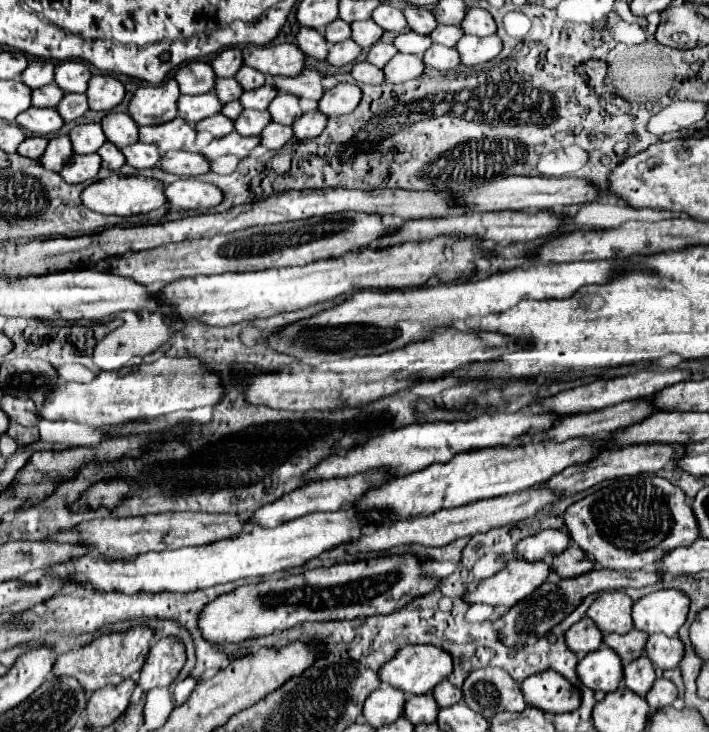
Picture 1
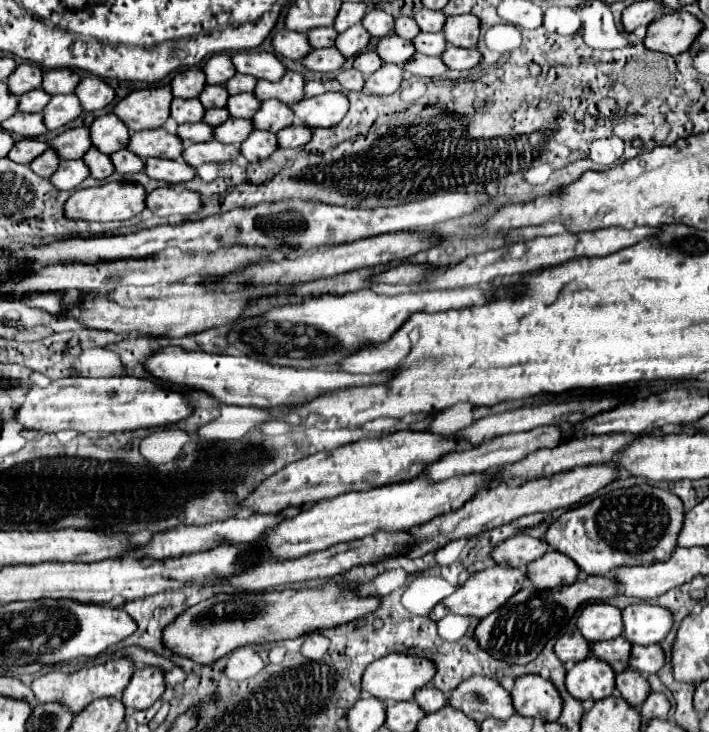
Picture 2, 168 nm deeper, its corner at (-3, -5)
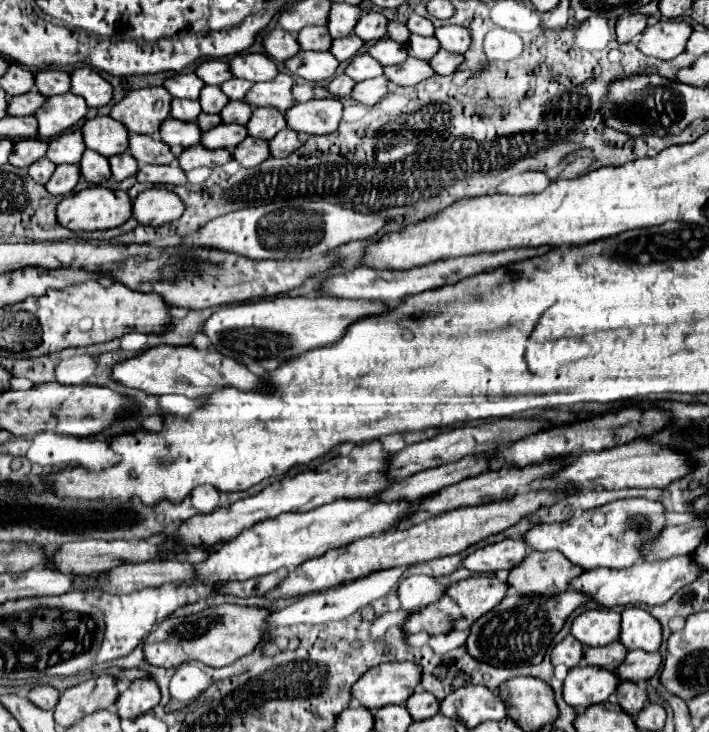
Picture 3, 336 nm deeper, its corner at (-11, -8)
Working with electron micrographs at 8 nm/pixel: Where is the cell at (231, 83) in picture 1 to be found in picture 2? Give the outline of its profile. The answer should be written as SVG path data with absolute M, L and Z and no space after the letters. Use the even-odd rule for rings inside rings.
M206 85L198 99L204 105L204 109L224 107L226 101L228 101L228 91L224 89L224 85Z

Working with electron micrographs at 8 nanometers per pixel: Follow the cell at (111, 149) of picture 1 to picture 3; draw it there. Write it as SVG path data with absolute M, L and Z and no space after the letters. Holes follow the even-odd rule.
M86 150L80 160L80 172L90 184L104 184L112 178L112 172L108 168L108 158L100 156L100 152Z

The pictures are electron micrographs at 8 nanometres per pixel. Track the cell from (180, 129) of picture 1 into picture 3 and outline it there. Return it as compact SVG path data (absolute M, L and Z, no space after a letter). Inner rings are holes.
M130 134L130 152L140 164L172 164L176 154L160 138Z

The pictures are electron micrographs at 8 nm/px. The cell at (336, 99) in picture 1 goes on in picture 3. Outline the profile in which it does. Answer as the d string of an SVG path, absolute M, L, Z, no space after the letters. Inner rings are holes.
M338 98L310 100L294 104L284 112L292 130L302 134L330 134L336 132L342 120L342 102Z

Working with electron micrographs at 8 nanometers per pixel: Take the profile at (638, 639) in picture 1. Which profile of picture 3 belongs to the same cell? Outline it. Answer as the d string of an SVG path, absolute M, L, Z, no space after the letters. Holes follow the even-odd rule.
M612 642L608 646L596 646L596 648L584 648L584 660L594 666L602 666L610 672L616 672L616 668L624 662L624 656L628 650L620 642Z

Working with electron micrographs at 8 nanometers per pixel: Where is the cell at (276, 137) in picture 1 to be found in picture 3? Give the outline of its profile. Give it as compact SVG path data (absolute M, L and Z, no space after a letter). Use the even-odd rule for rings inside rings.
M248 136L242 144L234 148L234 158L244 166L244 168L256 168L264 160L270 158L268 152L268 140L256 140L254 136Z

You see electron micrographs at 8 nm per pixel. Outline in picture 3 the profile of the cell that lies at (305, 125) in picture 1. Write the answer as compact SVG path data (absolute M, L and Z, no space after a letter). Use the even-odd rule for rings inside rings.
M284 128L284 132L278 132L272 140L270 140L270 152L274 158L286 158L292 152L296 152L296 148L300 148L302 140L298 136L298 132L292 132L292 128Z

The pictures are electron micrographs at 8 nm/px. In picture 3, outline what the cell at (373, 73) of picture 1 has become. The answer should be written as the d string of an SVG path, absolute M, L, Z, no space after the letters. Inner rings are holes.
M338 74L338 76L328 84L328 90L330 90L334 96L350 96L354 86L356 86L356 82L354 82L350 76Z

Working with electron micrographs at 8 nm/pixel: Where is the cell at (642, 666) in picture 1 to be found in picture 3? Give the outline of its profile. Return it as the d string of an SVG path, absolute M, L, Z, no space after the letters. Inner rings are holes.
M622 680L618 684L616 698L618 698L618 704L622 706L622 710L626 714L636 716L644 708L644 704L648 700L648 692L640 684L628 684L628 680Z

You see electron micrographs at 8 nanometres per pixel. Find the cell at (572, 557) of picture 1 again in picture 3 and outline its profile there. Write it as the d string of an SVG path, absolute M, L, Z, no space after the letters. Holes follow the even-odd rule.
M530 550L524 562L510 570L508 584L520 594L556 596L568 590L568 580L580 576L582 568L572 564L560 552Z

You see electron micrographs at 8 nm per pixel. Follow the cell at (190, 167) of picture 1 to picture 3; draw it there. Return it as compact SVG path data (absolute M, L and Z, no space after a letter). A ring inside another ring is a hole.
M174 162L168 166L140 166L136 178L150 184L186 184L184 170Z

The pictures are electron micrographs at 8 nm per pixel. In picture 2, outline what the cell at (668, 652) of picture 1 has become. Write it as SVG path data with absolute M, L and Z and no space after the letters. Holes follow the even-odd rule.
M632 645L628 667L640 671L642 675L658 673L658 669L664 665L664 651L660 645Z

